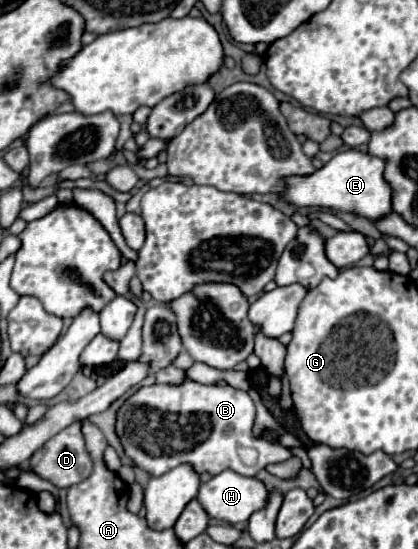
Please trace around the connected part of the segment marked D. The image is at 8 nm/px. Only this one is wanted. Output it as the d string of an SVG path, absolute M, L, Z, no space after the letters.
M75 421L73 425L65 427L61 433L53 435L41 449L37 449L31 455L29 463L31 463L31 471L35 475L39 475L41 479L51 481L59 489L67 489L67 487L71 487L75 483L81 483L83 479L87 479L91 475L93 463L91 463L91 457L89 457L89 453L85 449L85 439L83 439L83 433L81 433L81 423Z

